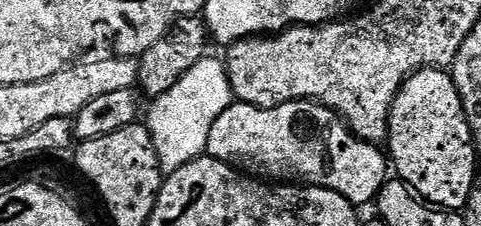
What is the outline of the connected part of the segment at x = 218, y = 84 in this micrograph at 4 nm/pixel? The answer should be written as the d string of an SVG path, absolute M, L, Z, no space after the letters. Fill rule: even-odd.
M205 57L194 65L177 81L174 89L162 93L151 100L152 112L146 126L152 134L154 149L160 159L160 166L171 173L190 161L201 158L208 150L210 129L218 117L234 102L232 86L228 80L228 70L219 58Z

